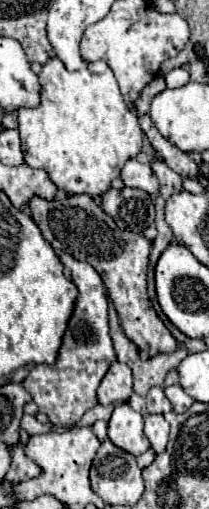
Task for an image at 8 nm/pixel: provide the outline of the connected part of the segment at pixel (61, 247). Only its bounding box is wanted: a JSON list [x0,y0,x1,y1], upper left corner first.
[28,194,178,356]

